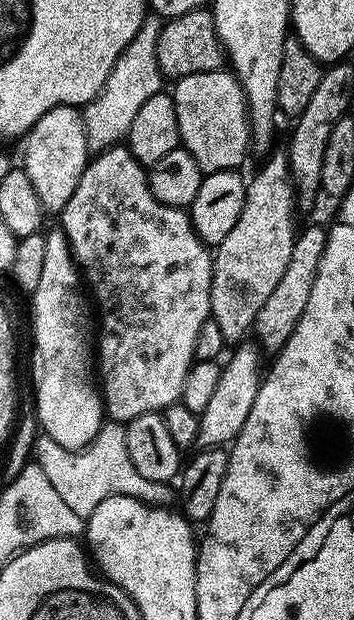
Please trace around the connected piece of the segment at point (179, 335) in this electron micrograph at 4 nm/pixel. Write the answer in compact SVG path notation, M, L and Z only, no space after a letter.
M162 92L151 96L151 100L147 100L147 104L143 104L143 108L139 108L135 120L131 120L127 145L134 155L125 147L125 144L118 144L108 146L107 149L100 151L96 156L90 157L83 176L79 176L79 184L75 188L74 194L71 195L71 200L67 200L67 204L62 208L59 215L60 229L65 231L65 238L69 241L69 250L73 253L73 261L76 262L78 271L83 275L83 282L88 293L91 298L91 293L93 293L93 298L97 301L97 310L101 313L101 326L105 329L102 334L101 331L99 334L99 389L103 395L105 413L112 421L122 424L135 420L135 416L164 412L173 403L181 401L183 384L187 380L187 374L195 361L200 329L211 316L209 309L211 308L211 288L213 287L213 254L207 243L197 235L192 217L182 207L163 204L154 196L149 187L149 175L146 168L153 166L159 160L163 160L163 156L167 156L167 152L181 146L179 116L175 116L172 93Z

